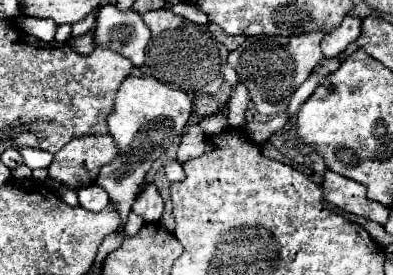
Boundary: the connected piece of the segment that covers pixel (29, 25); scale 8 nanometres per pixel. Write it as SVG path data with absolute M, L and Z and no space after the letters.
M19 16L17 26L23 32L39 38L41 42L51 42L55 38L55 30L57 30L57 24L53 24L53 20L37 20L37 18L29 18L29 16Z

